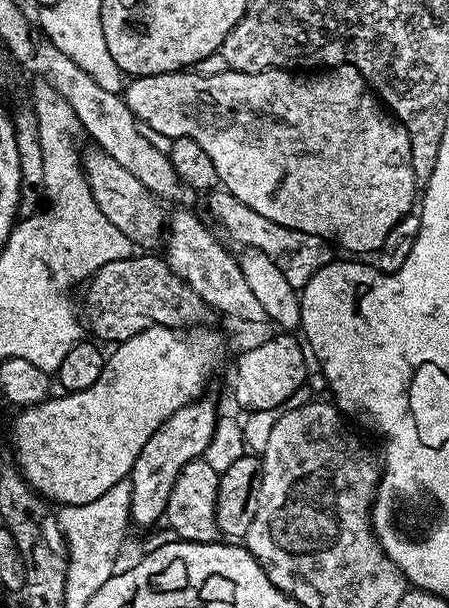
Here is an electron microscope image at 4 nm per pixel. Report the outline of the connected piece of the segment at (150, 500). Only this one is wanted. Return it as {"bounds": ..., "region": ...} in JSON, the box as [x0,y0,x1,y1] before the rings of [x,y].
{"bounds":[130,397,218,528],"region":[[[201,397],[187,403],[178,413],[160,426],[142,445],[142,453],[138,453],[138,461],[134,461],[130,482],[132,484],[132,523],[140,527],[155,528],[156,522],[165,518],[164,510],[170,497],[170,489],[174,489],[174,481],[178,473],[191,459],[199,459],[214,437],[218,410],[208,397]]]}

